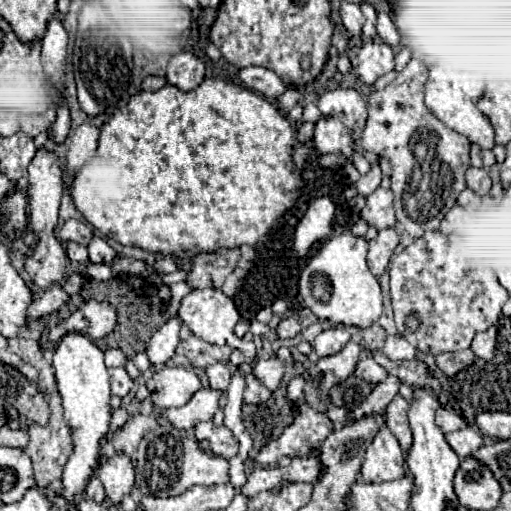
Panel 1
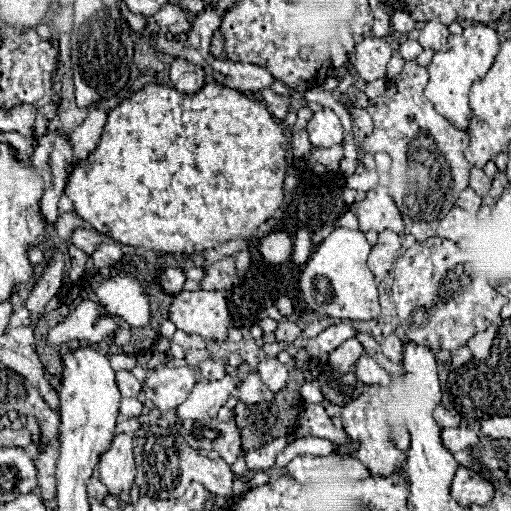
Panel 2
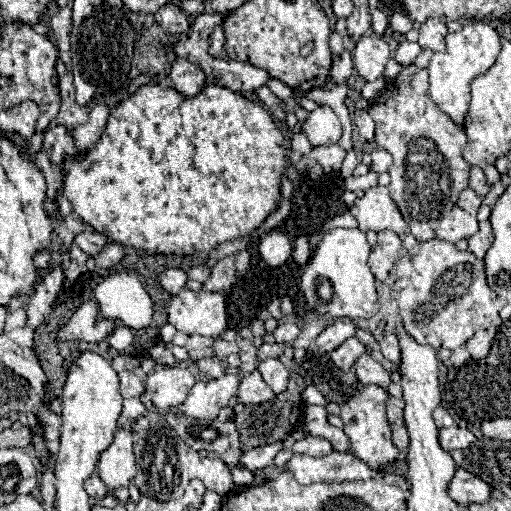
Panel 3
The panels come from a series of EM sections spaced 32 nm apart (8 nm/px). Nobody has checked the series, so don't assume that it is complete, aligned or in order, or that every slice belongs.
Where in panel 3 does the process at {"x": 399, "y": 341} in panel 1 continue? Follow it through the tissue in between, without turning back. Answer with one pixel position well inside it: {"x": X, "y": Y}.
{"x": 391, "y": 348}

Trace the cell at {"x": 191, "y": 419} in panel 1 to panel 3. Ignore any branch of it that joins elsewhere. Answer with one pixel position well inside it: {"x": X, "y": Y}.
{"x": 206, "y": 398}

